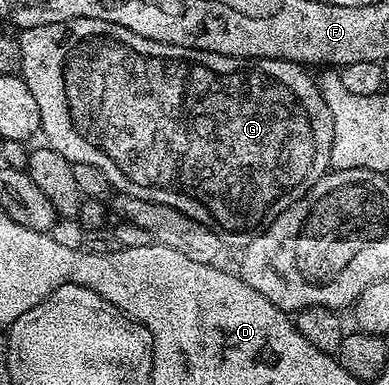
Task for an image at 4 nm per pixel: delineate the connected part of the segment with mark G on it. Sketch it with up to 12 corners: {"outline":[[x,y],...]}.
{"outline":[[17,33],[41,135],[241,250],[330,168],[291,60]]}

